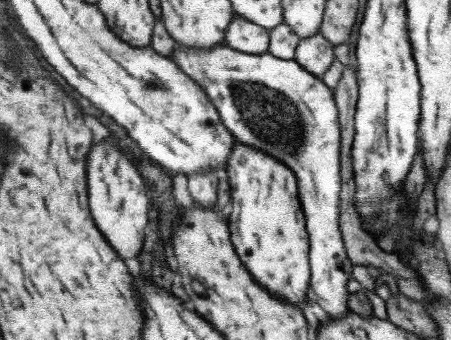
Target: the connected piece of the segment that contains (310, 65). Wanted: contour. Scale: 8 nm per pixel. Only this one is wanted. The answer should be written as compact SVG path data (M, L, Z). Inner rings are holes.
M319 30L317 35L303 37L297 46L295 60L311 74L321 77L335 60L334 44Z

